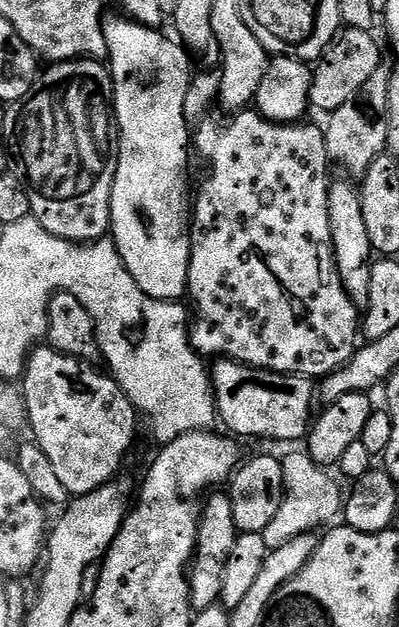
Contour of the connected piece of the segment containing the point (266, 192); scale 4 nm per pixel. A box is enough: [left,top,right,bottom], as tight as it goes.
[187,109,362,377]

